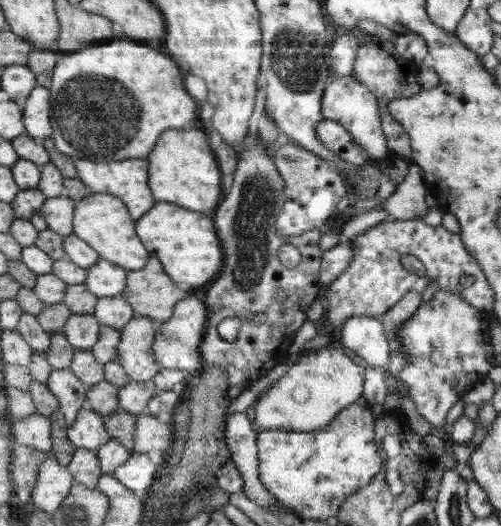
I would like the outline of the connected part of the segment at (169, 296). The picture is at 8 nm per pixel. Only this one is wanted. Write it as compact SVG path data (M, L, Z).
M149 257L147 265L141 270L126 271L126 285L121 296L131 305L135 316L143 316L153 322L162 323L171 318L175 303L188 294L191 292L167 276L157 258Z

